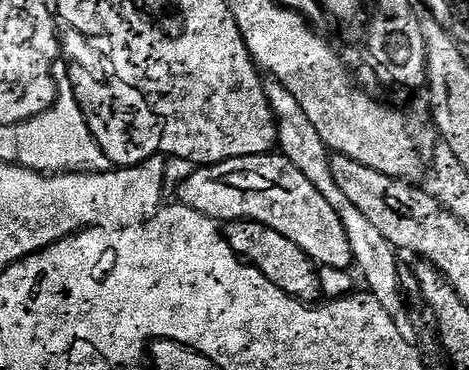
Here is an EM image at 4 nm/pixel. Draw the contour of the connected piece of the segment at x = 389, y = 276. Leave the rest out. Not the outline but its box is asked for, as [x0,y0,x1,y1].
[263,78,418,345]

